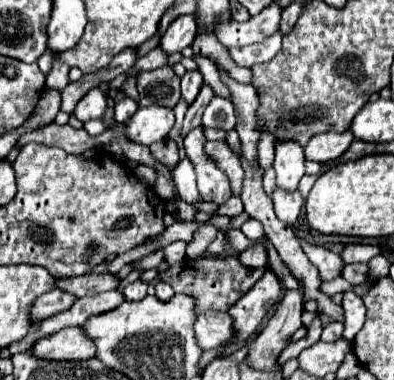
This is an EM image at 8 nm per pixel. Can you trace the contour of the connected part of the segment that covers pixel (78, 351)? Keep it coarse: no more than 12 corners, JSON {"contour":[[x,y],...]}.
{"contour":[[83,327],[63,329],[37,341],[39,359],[83,361],[95,343]]}

